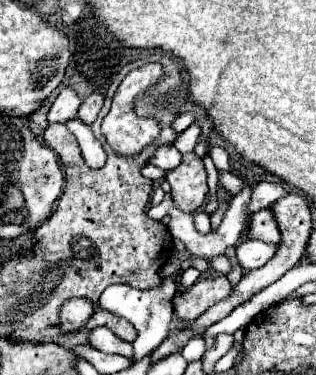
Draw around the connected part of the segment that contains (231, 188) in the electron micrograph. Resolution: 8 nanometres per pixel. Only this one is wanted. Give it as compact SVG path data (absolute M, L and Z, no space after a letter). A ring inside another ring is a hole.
M220 172L222 176L220 176L220 182L222 182L222 186L230 192L230 194L238 194L242 188L244 188L244 182L242 182L242 178L238 178L236 174L230 174L230 172Z

